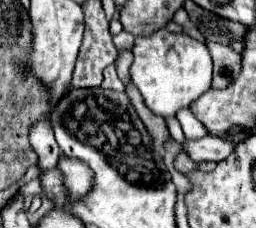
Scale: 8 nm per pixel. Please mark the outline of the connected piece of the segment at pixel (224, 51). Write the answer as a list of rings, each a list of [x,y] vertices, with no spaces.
[[[206,39],[206,47],[214,59],[214,89],[224,89],[240,73],[240,55],[230,45],[220,45]]]

